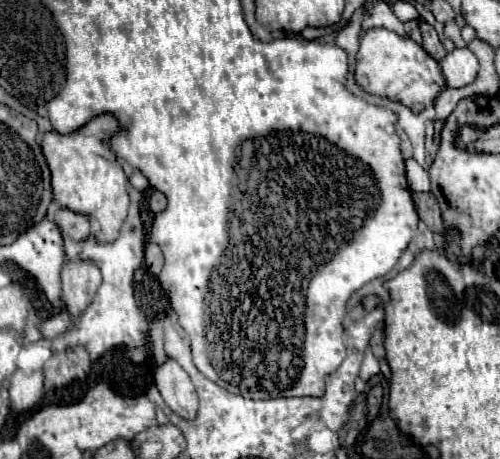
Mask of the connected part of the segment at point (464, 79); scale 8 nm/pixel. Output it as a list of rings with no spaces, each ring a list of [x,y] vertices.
[[[467,47],[455,49],[453,53],[447,53],[447,57],[441,61],[441,69],[447,79],[447,85],[459,89],[459,87],[465,87],[475,81],[477,59]]]

